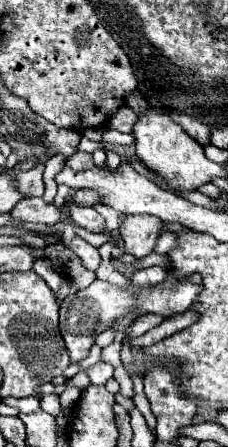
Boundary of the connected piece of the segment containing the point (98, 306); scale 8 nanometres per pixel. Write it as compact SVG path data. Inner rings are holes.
M173 273L165 277L163 283L151 285L151 287L139 287L131 283L129 287L117 287L109 281L95 279L87 289L77 291L75 295L67 295L61 303L59 309L59 329L65 339L65 345L71 355L71 363L77 363L89 355L91 345L95 339L91 335L81 335L81 333L95 333L95 337L101 331L107 331L113 321L119 315L139 311L141 315L145 313L159 313L159 315L175 315L183 313L189 309L189 305L195 301L195 297L203 291L203 277L201 275L191 275L185 279L177 279Z

